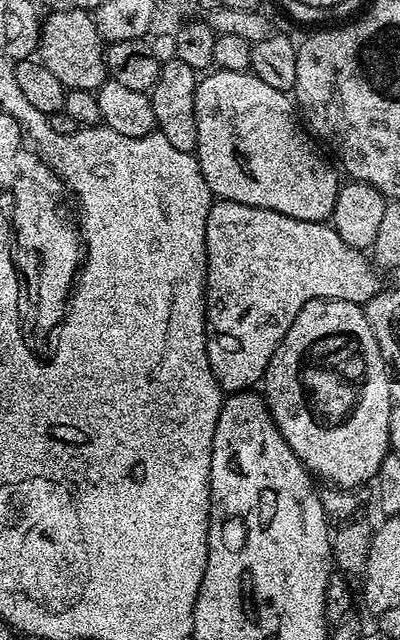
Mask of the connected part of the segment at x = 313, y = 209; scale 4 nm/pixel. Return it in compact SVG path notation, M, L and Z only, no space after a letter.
M215 69L207 73L196 88L196 157L215 199L268 208L296 220L327 221L333 215L336 204L340 185L339 171L333 161L330 163L318 151L319 143L311 137L307 127L298 126L297 117L299 115L291 95L285 90L272 88L272 84L266 84L253 72Z

